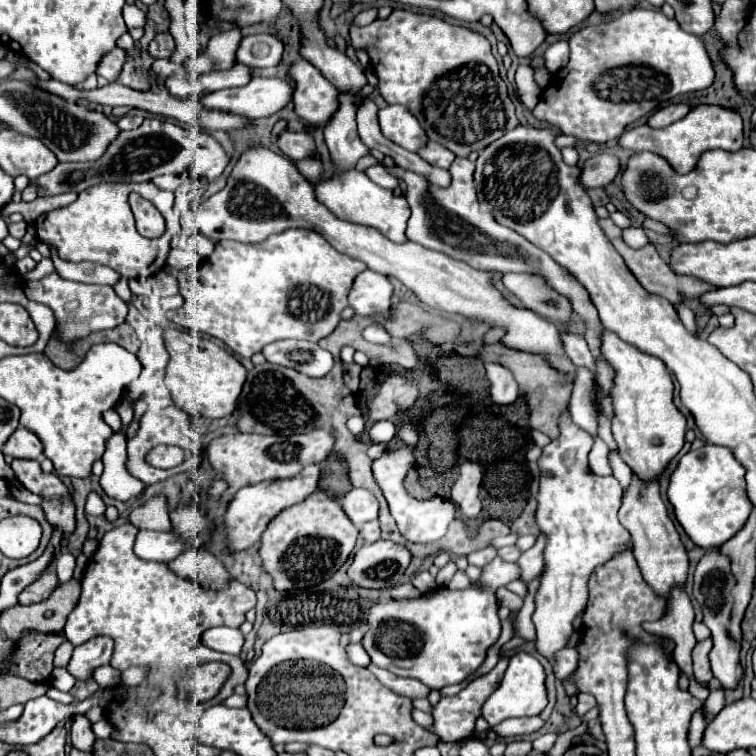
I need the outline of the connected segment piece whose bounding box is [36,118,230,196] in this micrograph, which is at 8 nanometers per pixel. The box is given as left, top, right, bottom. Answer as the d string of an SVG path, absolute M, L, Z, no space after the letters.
M146 118L138 128L120 132L98 160L58 164L48 174L38 176L36 182L40 186L40 196L52 196L70 190L82 192L100 182L144 182L160 174L182 174L184 170L196 178L214 180L224 172L228 160L230 156L222 150L222 146L200 128L192 130L158 118Z

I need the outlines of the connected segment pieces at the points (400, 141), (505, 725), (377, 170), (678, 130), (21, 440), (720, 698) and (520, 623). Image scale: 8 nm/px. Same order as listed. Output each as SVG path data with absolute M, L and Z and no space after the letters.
M386 106L378 112L378 122L382 134L404 150L418 152L424 144L428 144L428 136L420 122L404 106Z
M540 716L532 718L508 718L502 724L498 724L494 730L498 736L510 738L510 736L522 736L522 734L532 734L544 726L544 720Z
M372 166L372 168L366 170L366 174L368 174L368 178L372 182L376 182L378 186L382 186L386 190L396 190L396 186L400 186L398 184L398 178L392 176L384 166Z
M700 104L696 108L692 108L682 120L666 126L666 128L652 128L648 124L640 124L628 132L624 132L620 136L620 146L640 152L640 150L652 150L660 156L664 156L672 168L680 174L690 172L700 154L704 150L712 150L712 148L722 148L722 150L740 150L742 148L742 118L738 114L738 110L734 108L726 108L726 106L718 106L718 104Z
M24 428L16 430L16 434L12 434L12 438L8 438L8 442L2 448L2 452L12 458L40 458L42 450L44 448L40 438L36 438L36 434Z
M714 690L714 692L710 692L710 696L708 696L706 704L704 704L704 712L706 712L706 716L712 718L722 710L722 706L724 706L724 692Z
M532 580L528 584L528 596L524 598L524 606L518 612L516 620L514 620L514 636L520 636L524 640L534 640L536 632L534 632L534 624L532 624L532 612L534 612L534 592L536 592L538 580Z

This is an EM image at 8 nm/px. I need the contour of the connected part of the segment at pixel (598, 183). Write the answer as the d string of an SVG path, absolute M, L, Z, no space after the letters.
M602 152L584 162L578 182L580 182L580 186L584 186L584 190L602 188L602 186L610 184L618 172L620 172L618 158Z

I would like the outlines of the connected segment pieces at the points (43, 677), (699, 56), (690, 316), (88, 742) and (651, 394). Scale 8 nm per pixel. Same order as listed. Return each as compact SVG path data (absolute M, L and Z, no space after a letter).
M28 630L28 634L14 644L14 650L8 658L8 666L12 666L12 674L26 678L30 682L48 682L48 676L54 668L54 652L62 644L64 634L36 634Z
M634 8L604 26L588 26L578 30L568 42L572 46L570 62L560 76L558 72L550 76L550 82L532 114L554 128L560 126L562 134L574 136L582 142L616 140L628 124L656 110L658 100L664 102L678 94L704 90L714 82L714 68L702 42L684 32L676 20L666 18L660 9Z
M680 306L680 308L678 308L678 316L680 316L684 328L688 330L688 334L698 336L698 326L696 326L696 316L694 316L694 312L692 312L688 306Z
M76 714L76 718L72 718L70 740L72 740L72 746L78 748L78 750L84 750L84 752L92 750L92 744L96 740L96 736L92 732L90 720L84 714Z
M608 330L602 336L602 354L616 370L616 384L612 388L612 434L620 456L640 478L656 478L682 450L686 434L686 418L672 402L672 378L660 358L640 352Z

